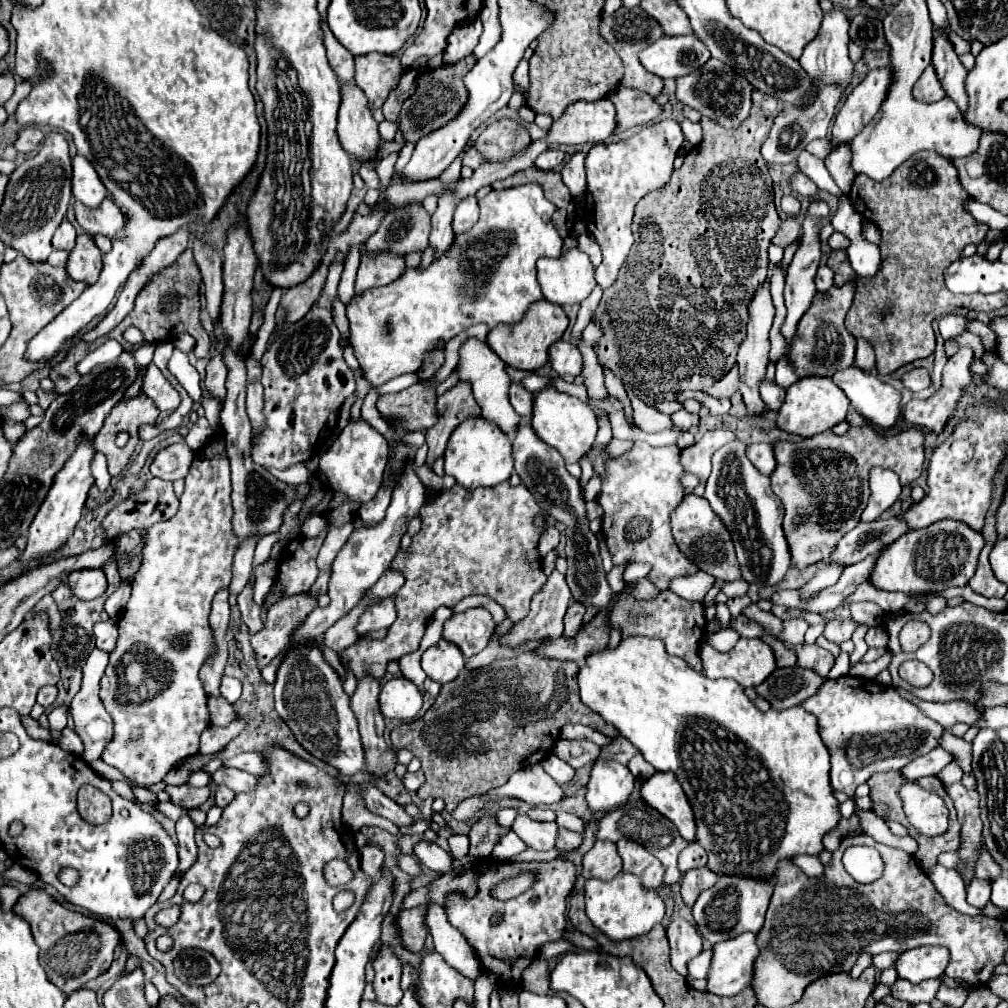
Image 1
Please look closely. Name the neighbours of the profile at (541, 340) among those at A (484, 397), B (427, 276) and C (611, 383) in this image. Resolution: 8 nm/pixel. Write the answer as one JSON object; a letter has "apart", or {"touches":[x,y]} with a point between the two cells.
{"A":{"touches":[496,353]},"B":{"touches":[520,318]},"C":"apart"}

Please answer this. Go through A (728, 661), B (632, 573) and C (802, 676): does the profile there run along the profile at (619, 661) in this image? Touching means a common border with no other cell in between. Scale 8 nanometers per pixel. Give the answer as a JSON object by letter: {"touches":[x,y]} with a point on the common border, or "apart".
{"A":{"touches":[725,678]},"B":"apart","C":{"touches":[785,709]}}

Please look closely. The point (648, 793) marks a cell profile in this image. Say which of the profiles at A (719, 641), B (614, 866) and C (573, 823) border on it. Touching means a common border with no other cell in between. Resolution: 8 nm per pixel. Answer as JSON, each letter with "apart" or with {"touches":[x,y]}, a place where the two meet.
{"A":"apart","B":"apart","C":"apart"}

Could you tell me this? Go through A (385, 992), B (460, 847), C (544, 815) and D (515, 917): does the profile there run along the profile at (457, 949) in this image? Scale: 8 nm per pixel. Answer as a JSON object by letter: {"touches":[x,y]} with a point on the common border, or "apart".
{"A":"apart","B":"apart","C":"apart","D":{"touches":[464,938]}}

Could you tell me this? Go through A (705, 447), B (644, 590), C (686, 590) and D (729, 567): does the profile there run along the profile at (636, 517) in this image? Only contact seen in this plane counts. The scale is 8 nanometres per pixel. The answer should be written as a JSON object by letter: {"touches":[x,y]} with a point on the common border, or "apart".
{"A":{"touches":[681,463]},"B":{"touches":[653,583]},"C":{"touches":[680,576]},"D":{"touches":[674,538]}}

